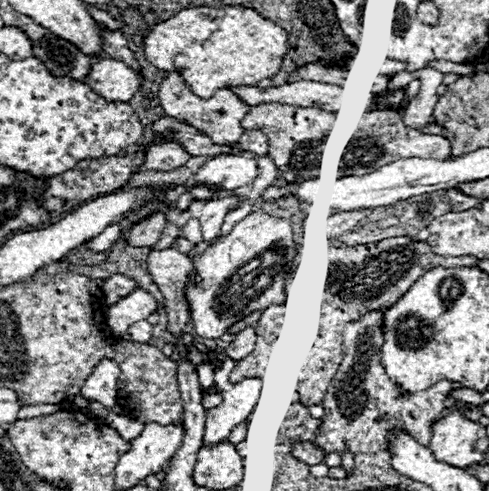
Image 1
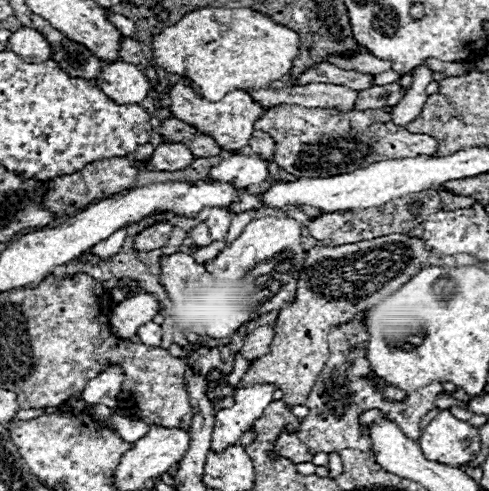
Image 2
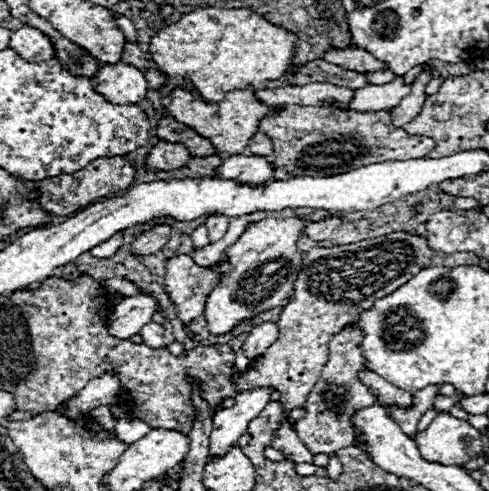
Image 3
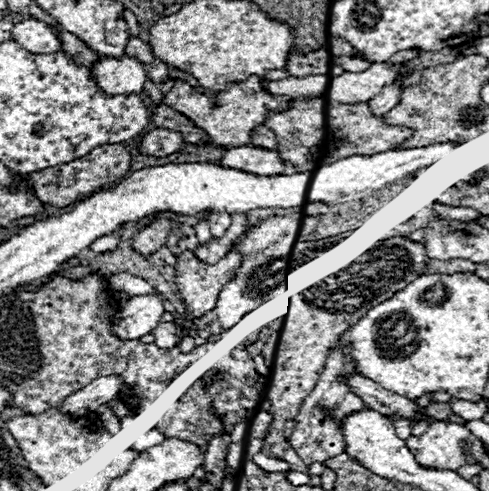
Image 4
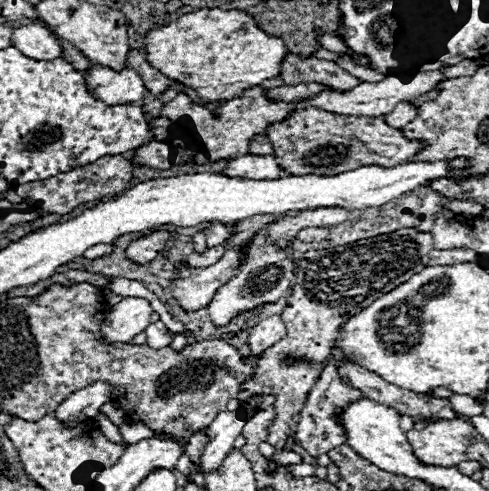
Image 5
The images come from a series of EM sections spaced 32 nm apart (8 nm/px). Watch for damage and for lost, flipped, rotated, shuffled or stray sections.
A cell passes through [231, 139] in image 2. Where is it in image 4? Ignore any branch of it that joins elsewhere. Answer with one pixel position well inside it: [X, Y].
[227, 118]

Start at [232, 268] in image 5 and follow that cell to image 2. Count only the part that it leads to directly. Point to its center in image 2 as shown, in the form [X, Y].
[186, 281]

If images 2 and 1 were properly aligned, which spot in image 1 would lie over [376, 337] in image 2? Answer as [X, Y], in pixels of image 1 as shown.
[385, 339]

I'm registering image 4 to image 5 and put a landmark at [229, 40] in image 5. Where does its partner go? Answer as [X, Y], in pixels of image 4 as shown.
[230, 30]

